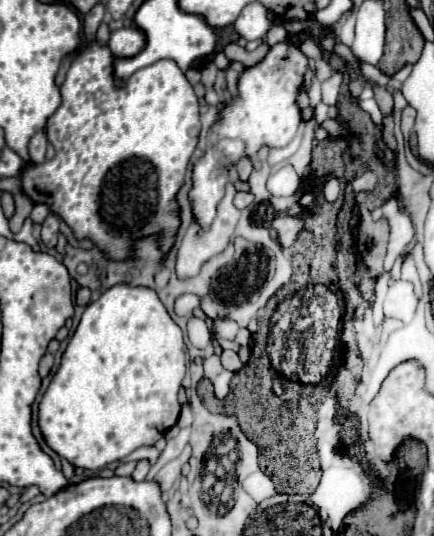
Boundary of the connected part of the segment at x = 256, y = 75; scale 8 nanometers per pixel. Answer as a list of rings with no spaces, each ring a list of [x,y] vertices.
[[[290,36],[288,42],[276,44],[270,48],[266,58],[258,62],[254,68],[248,68],[246,74],[240,76],[238,90],[240,96],[228,102],[220,114],[220,122],[208,134],[208,150],[194,166],[194,186],[190,192],[190,200],[194,204],[194,216],[198,222],[208,228],[216,216],[216,206],[224,196],[224,184],[228,180],[228,166],[236,164],[240,156],[256,156],[258,148],[270,146],[280,148],[286,146],[302,118],[300,108],[296,106],[298,90],[304,82],[304,72],[308,68],[308,58],[296,46],[296,40]]]

